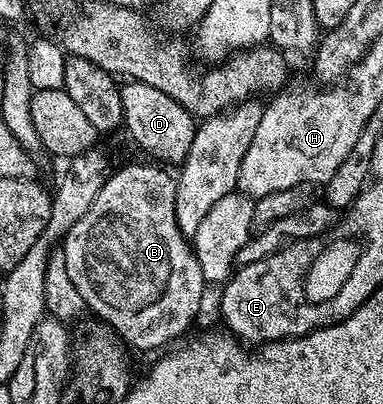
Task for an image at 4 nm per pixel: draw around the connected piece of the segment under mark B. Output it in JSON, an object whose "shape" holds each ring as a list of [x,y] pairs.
{"shape":[[[145,162],[149,163],[131,163],[108,174],[101,193],[97,193],[97,201],[89,205],[89,213],[63,236],[61,250],[65,269],[69,269],[69,277],[77,285],[84,304],[92,307],[100,315],[96,316],[128,348],[155,351],[158,347],[166,348],[170,339],[186,333],[203,303],[205,284],[192,244],[177,225],[176,176],[154,162]]]}

